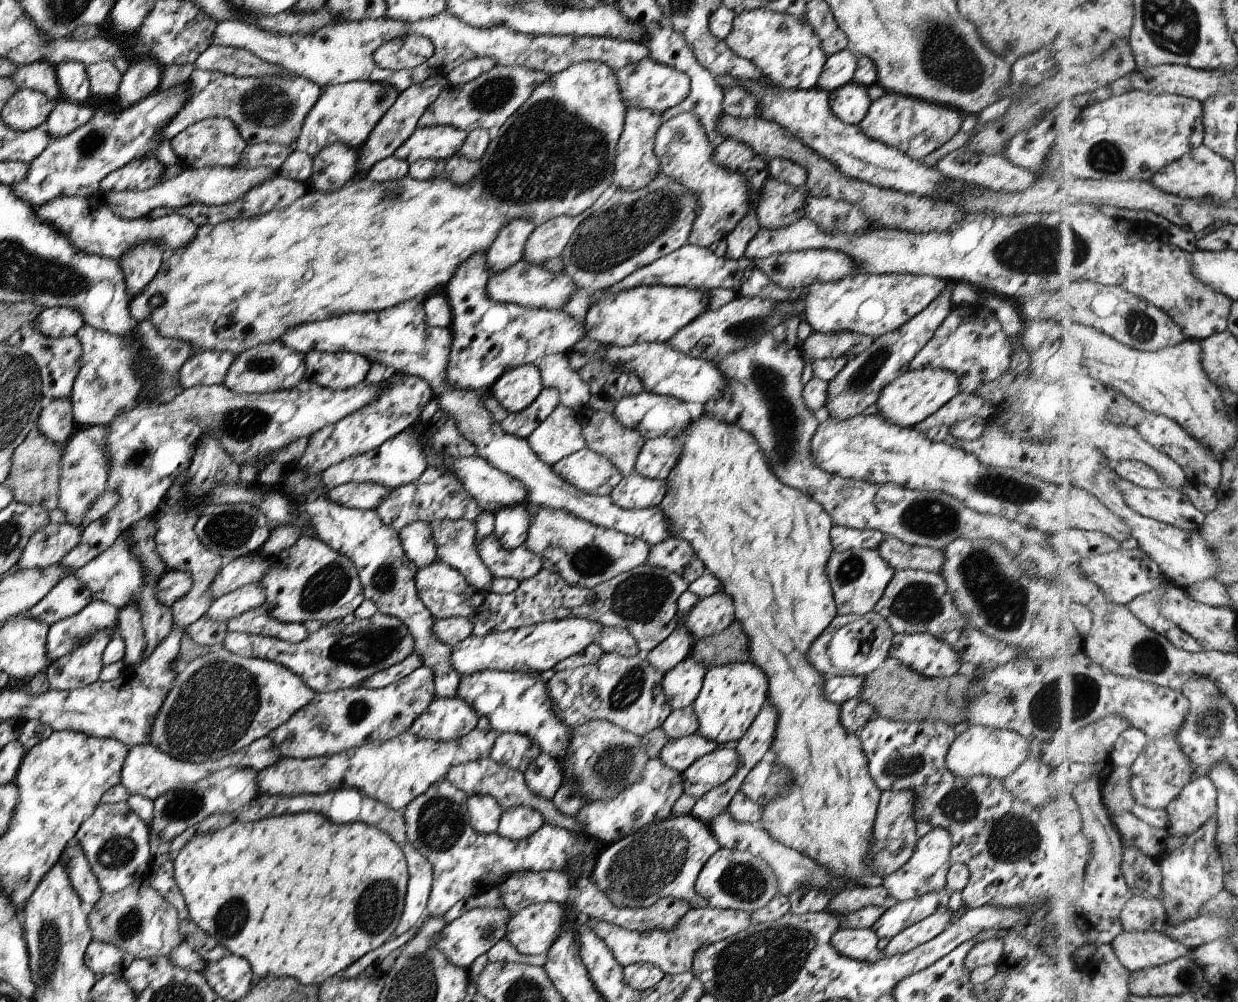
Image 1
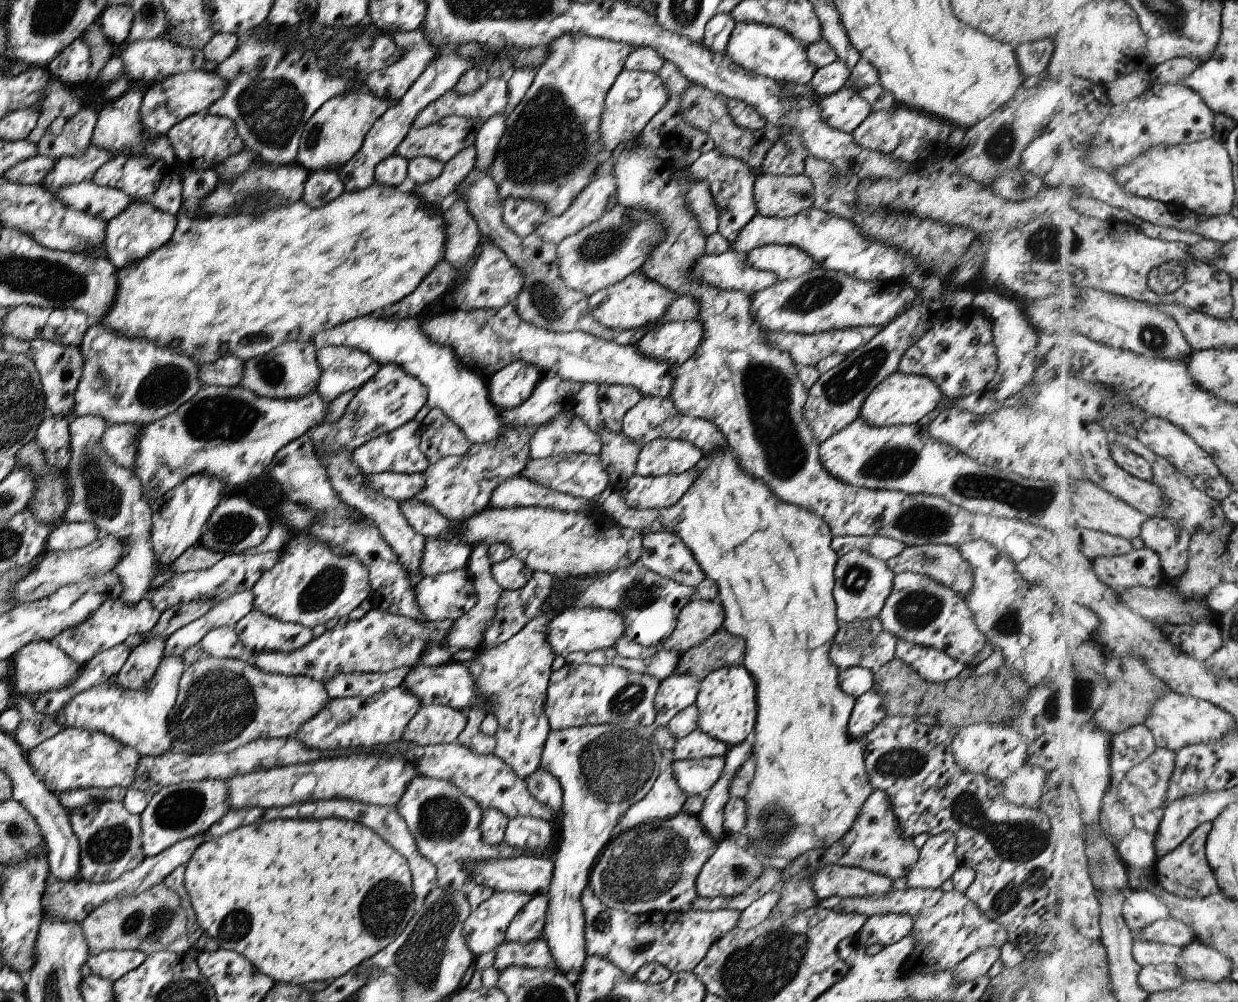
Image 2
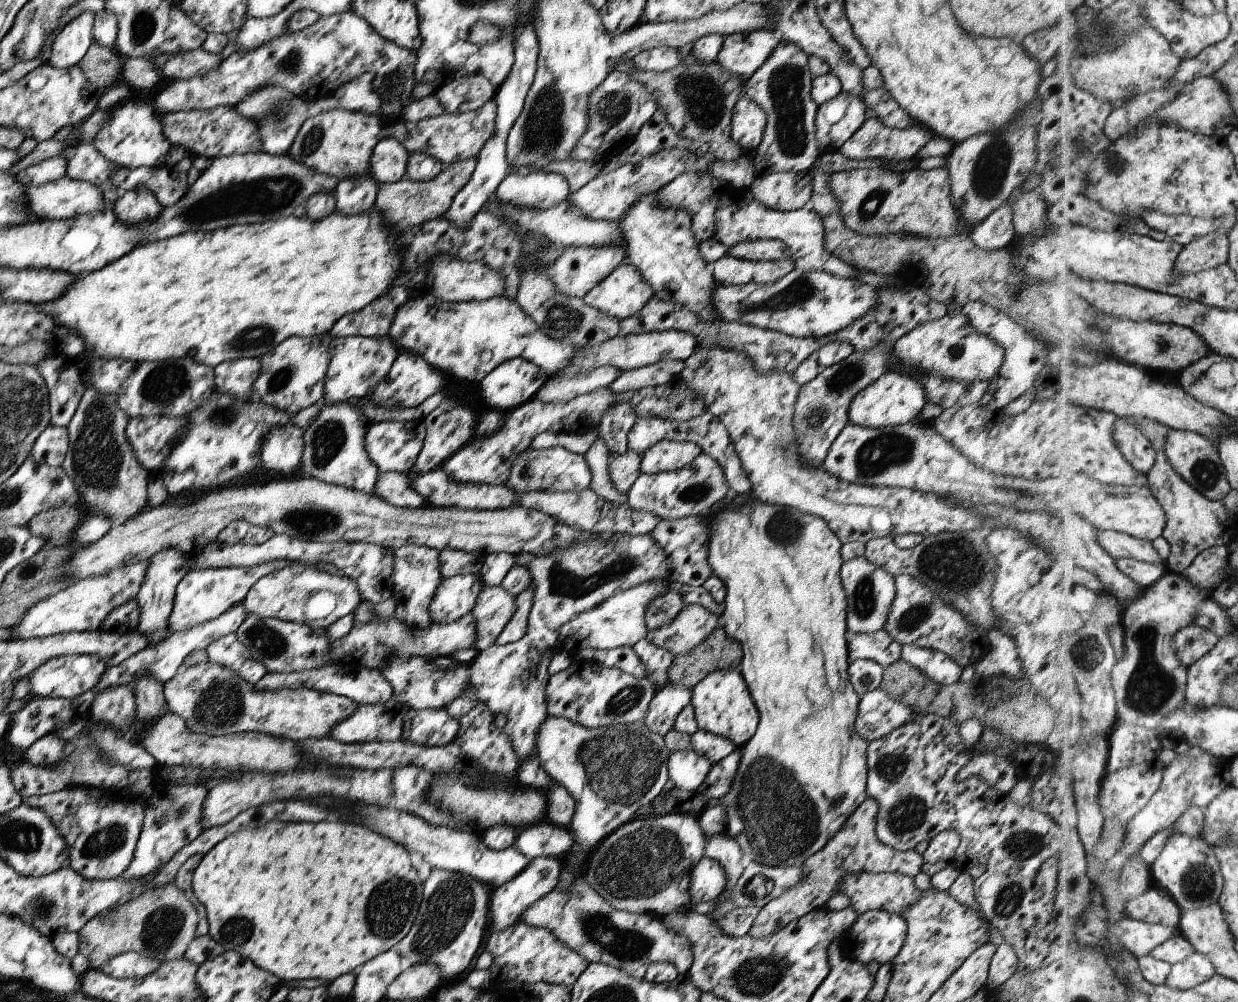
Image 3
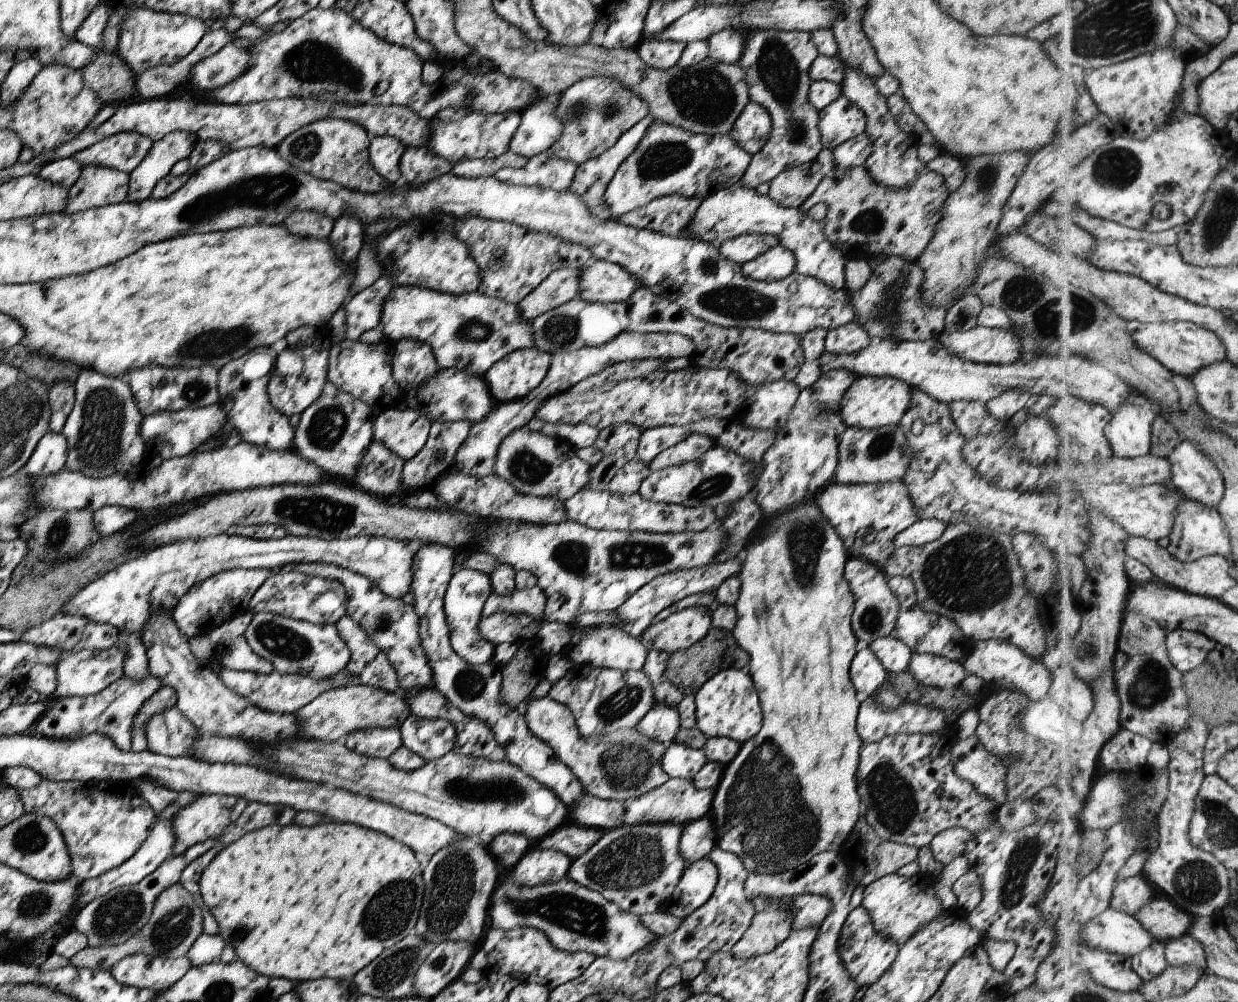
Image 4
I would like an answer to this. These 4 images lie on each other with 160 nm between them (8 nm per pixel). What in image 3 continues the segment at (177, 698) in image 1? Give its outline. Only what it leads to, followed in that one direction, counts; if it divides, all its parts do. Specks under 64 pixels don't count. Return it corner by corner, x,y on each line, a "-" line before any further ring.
210,661
178,670
162,685
162,697
168,710
179,716
191,733
217,737
257,732
291,742
329,737
329,730
337,722
349,718
357,708
357,704
345,696
316,692
309,688
281,688
275,692
255,690
235,672

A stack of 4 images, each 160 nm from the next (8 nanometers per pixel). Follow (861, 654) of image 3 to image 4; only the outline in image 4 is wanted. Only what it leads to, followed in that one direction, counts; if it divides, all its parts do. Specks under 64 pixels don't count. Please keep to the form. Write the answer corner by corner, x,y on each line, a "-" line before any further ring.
891,635
875,638
873,642
869,642
866,646
885,668
886,674
898,674
907,669
912,653
903,642
892,638

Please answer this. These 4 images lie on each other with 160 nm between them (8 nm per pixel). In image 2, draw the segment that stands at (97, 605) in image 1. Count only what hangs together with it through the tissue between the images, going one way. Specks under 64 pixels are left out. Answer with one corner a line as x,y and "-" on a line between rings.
147,596
141,597
134,605
127,604
121,597
108,598
81,624
62,630
53,640
55,644
80,665
86,663
94,654
112,646
123,647
128,636
145,635
157,622
159,611
150,604

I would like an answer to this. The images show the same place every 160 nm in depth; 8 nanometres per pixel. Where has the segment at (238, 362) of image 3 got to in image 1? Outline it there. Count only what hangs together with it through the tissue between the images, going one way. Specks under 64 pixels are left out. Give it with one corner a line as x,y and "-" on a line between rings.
206,350
189,355
178,370
182,388
221,384
234,358
229,351

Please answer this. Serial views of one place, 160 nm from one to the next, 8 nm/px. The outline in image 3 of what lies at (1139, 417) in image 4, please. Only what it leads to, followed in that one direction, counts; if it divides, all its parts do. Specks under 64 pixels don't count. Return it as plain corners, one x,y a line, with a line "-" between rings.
1119,418
1113,439
1125,460
1139,473
1148,475
1156,462
1157,450
1153,442
1141,432
1136,418

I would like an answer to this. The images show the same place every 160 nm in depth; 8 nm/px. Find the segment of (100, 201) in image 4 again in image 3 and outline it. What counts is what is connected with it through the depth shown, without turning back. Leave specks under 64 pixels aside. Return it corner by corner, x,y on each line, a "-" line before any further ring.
81,123
73,124
71,134
65,138
65,150
61,154
66,164
65,175
72,180
89,182
101,190
107,209
112,209
117,196
115,186
109,182
114,165
100,156
92,144
81,140

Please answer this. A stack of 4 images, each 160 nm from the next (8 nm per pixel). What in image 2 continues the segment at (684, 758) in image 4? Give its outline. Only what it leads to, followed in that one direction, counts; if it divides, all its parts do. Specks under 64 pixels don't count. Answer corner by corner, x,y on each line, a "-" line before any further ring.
724,757
702,759
675,759
671,762
677,786
687,795
698,795
717,782

